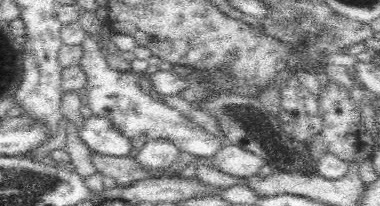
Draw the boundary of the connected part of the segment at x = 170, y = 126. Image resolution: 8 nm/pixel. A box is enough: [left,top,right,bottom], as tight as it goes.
[80,35,224,159]

